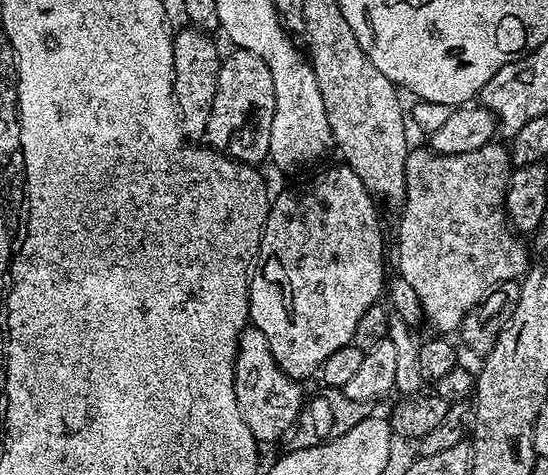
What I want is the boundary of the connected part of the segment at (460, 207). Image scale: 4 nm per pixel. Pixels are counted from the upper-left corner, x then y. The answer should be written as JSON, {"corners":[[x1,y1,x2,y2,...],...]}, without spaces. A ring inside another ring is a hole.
{"corners":[[494,141,488,143,486,147,475,149,471,153,459,153,458,155,439,155,432,149,424,149,425,151,413,149,409,151,406,157,405,201,399,211,401,224,397,227,397,267,401,270,398,271,400,278,409,282,415,288,415,293,419,293,424,322,426,324,430,323,437,330,434,332,456,332,460,328,465,314,476,307,493,288,501,286,502,283,512,283,520,280,529,267,529,255,526,248,524,251,520,247,522,236,511,226,505,213,505,191,509,188,511,160,508,150,504,146,500,147,499,143]]}

